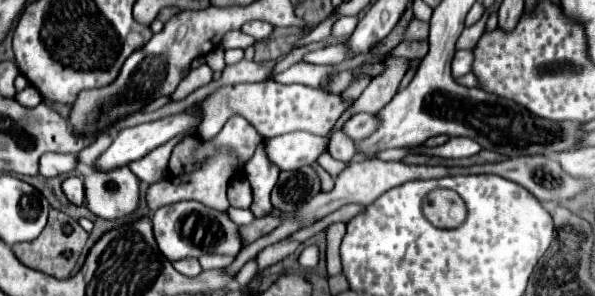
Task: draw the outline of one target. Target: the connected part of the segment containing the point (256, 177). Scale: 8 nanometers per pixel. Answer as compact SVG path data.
M264 141L256 147L254 157L248 161L244 173L246 179L250 181L250 187L254 191L254 201L250 205L250 211L254 213L254 217L264 217L264 215L272 215L274 207L270 203L270 191L278 181L278 173L280 169L266 157L264 151Z

